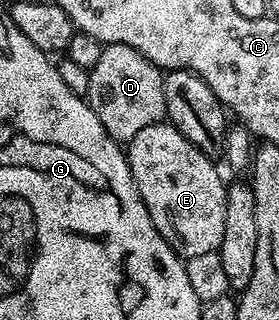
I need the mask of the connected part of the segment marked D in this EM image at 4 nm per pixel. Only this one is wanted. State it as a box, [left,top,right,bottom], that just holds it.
[88,44,165,141]

